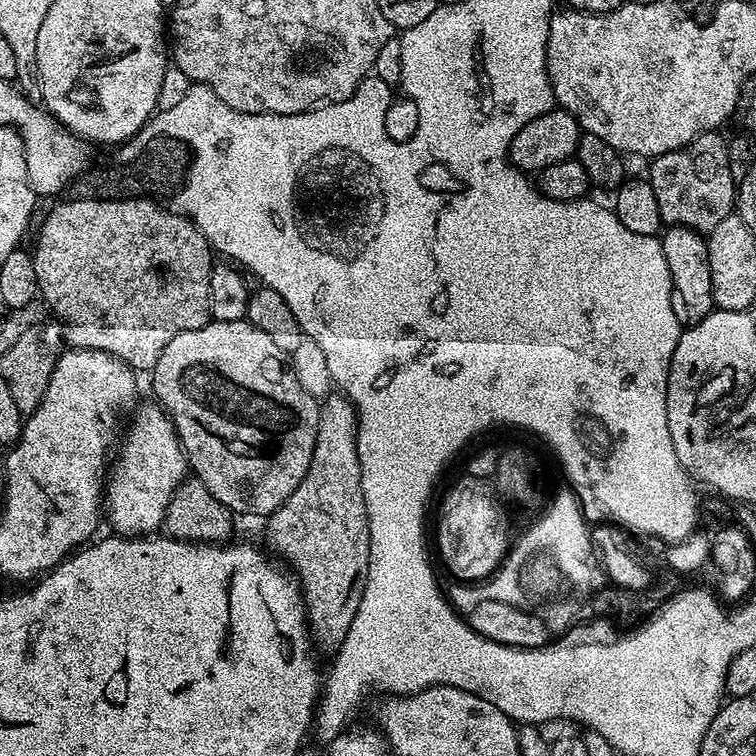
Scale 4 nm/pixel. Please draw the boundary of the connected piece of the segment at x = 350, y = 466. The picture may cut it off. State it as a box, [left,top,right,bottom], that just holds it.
[267,394,370,626]

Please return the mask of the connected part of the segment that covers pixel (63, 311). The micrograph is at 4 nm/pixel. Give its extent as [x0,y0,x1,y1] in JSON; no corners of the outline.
[31,198,214,370]

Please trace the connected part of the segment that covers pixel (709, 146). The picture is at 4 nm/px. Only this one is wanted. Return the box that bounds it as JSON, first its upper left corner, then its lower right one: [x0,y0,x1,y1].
[647,131,738,234]

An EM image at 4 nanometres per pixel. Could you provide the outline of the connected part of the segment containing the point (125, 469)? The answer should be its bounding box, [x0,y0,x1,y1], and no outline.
[106,402,188,538]

